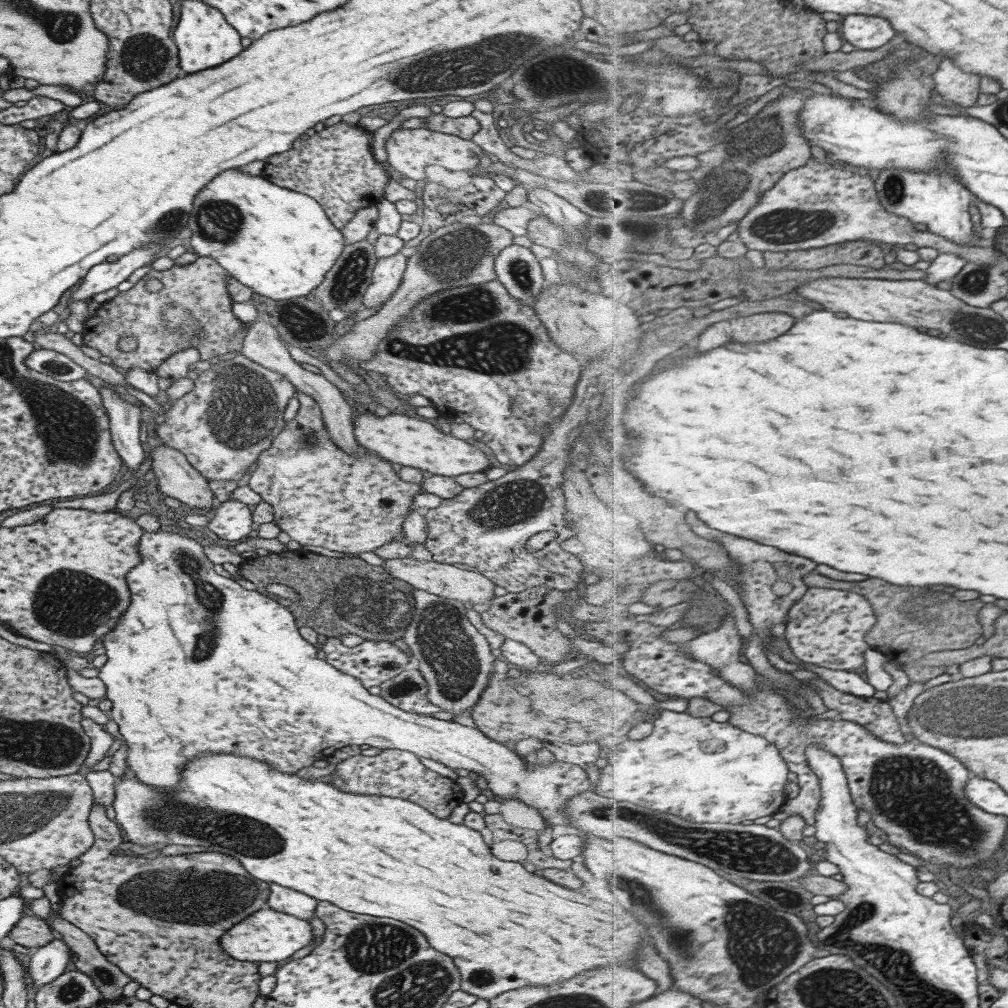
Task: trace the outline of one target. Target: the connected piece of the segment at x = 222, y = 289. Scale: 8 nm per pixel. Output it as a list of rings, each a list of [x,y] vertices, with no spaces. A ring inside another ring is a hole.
[[[197,257],[190,264],[173,265],[163,271],[151,268],[146,278],[139,279],[129,290],[119,291],[115,297],[99,305],[96,313],[83,325],[83,345],[93,348],[101,354],[102,359],[126,371],[128,368],[155,371],[161,362],[183,347],[196,347],[201,360],[209,360],[213,356],[221,356],[232,350],[237,355],[246,330],[243,328],[244,323],[237,320],[231,310],[232,301],[225,283],[227,274],[225,269],[209,257]],[[126,336],[133,336],[135,339],[136,347],[133,350],[122,351],[118,347],[119,340]]]

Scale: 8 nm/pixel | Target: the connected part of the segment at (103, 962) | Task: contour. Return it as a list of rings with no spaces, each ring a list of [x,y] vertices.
[[[58,915],[51,919],[49,926],[61,934],[61,940],[76,956],[75,970],[87,974],[92,979],[103,1000],[121,996],[121,989],[130,978],[98,951],[96,944],[87,934]]]

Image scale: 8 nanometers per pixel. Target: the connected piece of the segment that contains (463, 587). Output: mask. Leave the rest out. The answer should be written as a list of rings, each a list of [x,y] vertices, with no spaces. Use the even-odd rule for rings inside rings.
[[[407,555],[405,558],[383,559],[383,566],[386,574],[397,580],[401,580],[411,589],[427,592],[437,597],[443,597],[447,600],[453,600],[464,604],[489,604],[493,598],[493,589],[495,585],[477,571],[467,571],[456,568],[445,563],[438,563],[433,560],[416,560]]]

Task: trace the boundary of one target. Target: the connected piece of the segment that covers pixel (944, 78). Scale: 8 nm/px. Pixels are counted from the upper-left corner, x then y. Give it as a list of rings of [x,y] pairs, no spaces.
[[[953,58],[941,60],[932,75],[934,90],[947,101],[961,107],[976,106],[981,95],[981,76],[963,72]]]

